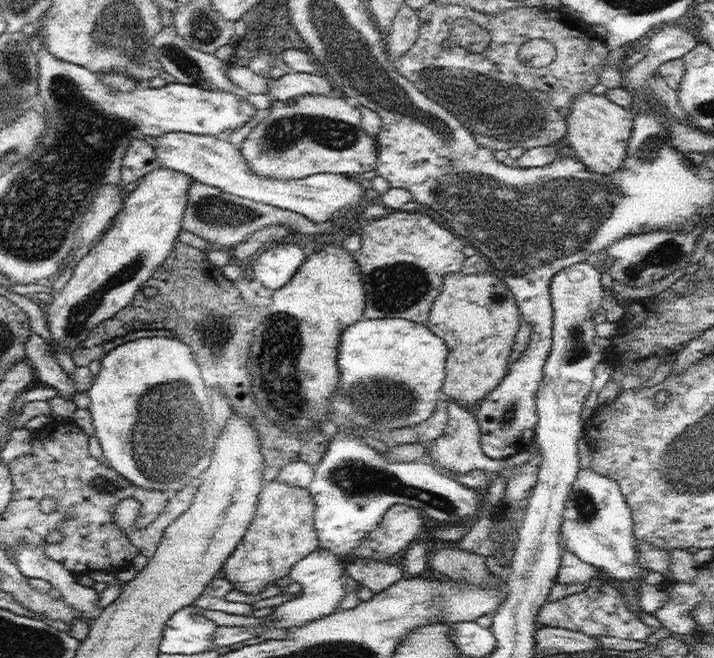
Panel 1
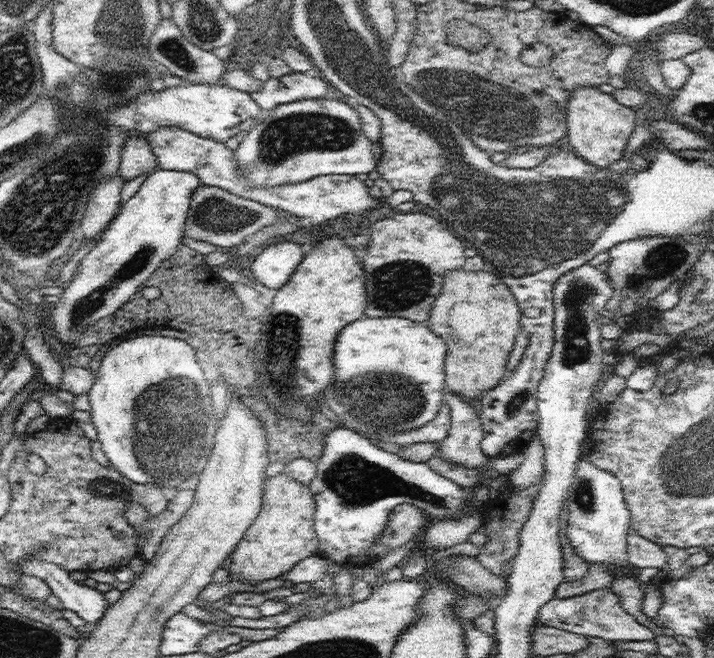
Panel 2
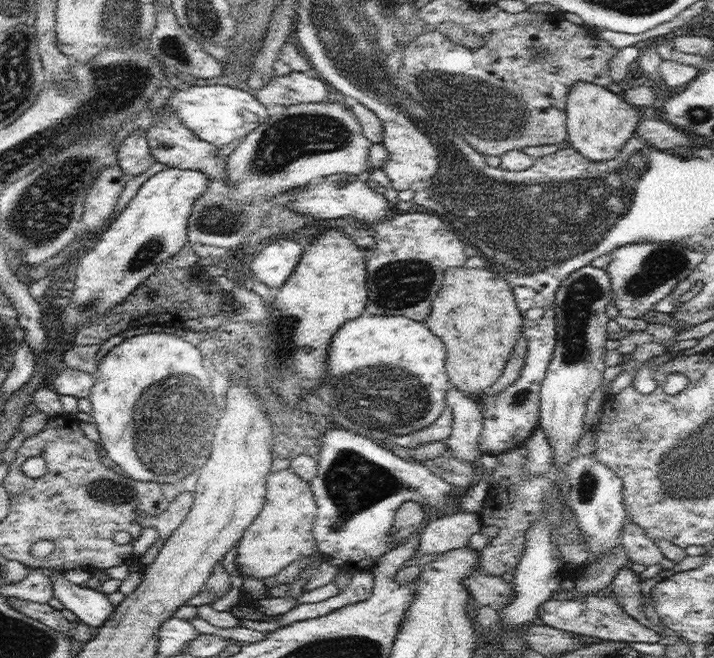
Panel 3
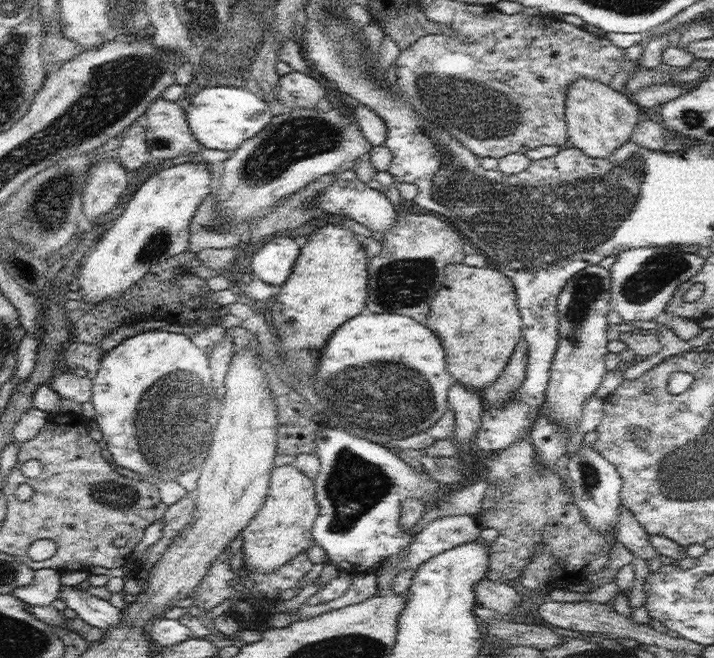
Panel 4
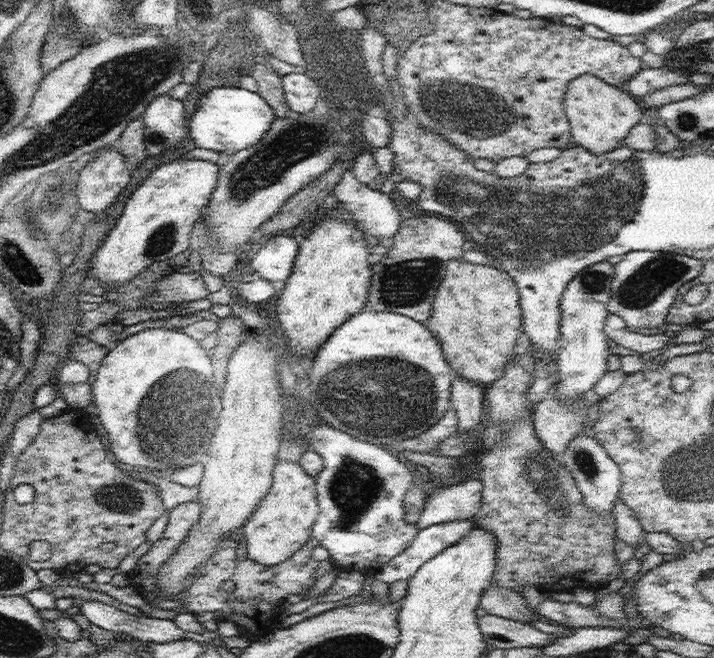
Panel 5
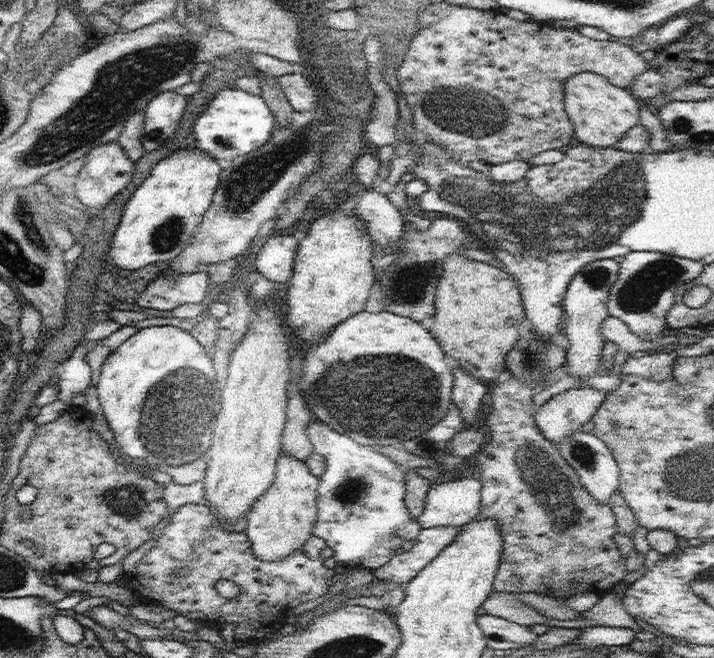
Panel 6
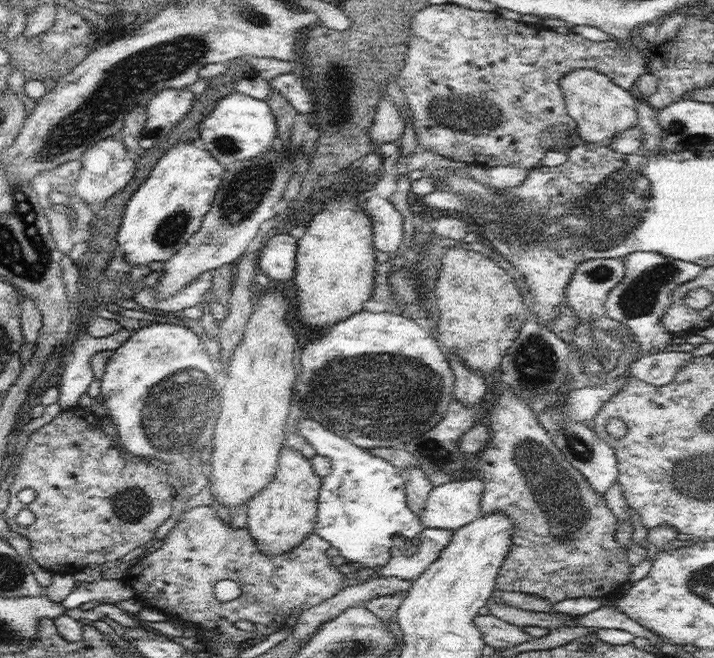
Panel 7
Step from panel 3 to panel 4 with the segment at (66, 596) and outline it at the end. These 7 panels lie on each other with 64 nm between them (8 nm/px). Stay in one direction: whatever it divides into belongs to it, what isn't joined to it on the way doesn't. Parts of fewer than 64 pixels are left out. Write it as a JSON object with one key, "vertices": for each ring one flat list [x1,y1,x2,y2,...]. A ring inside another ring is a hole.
{"vertices":[[60,585,59,596,66,602,67,608,72,609,80,619,92,626,106,630,122,621,120,609,112,606,108,600,78,587]]}

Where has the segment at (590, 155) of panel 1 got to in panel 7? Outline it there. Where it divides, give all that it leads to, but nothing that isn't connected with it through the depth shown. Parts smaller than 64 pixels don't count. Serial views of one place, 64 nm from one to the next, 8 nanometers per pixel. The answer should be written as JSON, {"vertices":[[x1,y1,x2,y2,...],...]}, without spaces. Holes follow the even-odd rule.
{"vertices":[[594,68,572,70,561,78,559,86,565,98,566,110,577,124,575,133,585,143,597,144,613,140,620,132,637,125,637,95,632,90,627,91,618,84,614,84,602,72]]}

